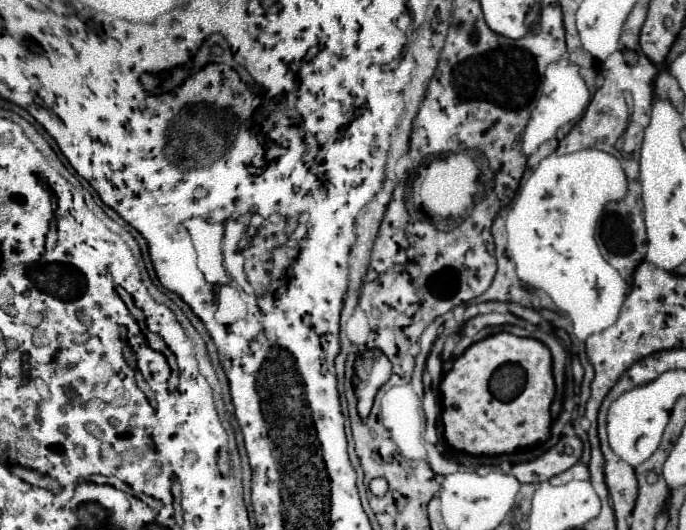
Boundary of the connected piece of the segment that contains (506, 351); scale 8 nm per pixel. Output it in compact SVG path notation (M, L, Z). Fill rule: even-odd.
M497 333L473 343L441 381L445 439L451 447L471 455L511 454L549 439L551 401L555 381L551 353L537 339ZM493 375L493 395L489 379Z

